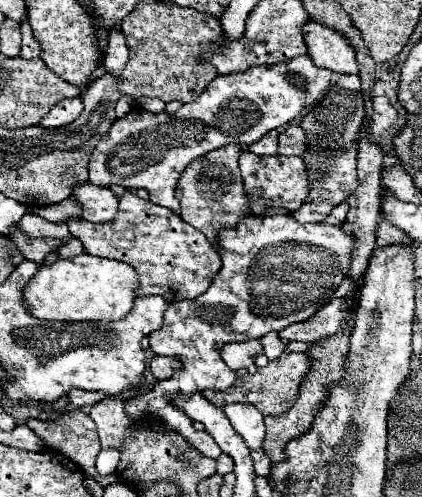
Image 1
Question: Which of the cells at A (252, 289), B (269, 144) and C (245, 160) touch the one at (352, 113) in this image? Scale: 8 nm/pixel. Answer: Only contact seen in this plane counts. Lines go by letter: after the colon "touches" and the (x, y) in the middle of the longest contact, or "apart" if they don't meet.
A: touches (304, 223)
B: apart
C: touches (310, 184)

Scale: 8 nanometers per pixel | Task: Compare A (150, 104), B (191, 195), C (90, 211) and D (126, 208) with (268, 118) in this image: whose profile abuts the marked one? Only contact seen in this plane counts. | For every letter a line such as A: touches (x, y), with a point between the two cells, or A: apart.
A: touches (148, 110)
B: touches (205, 153)
C: touches (96, 184)
D: touches (164, 207)

